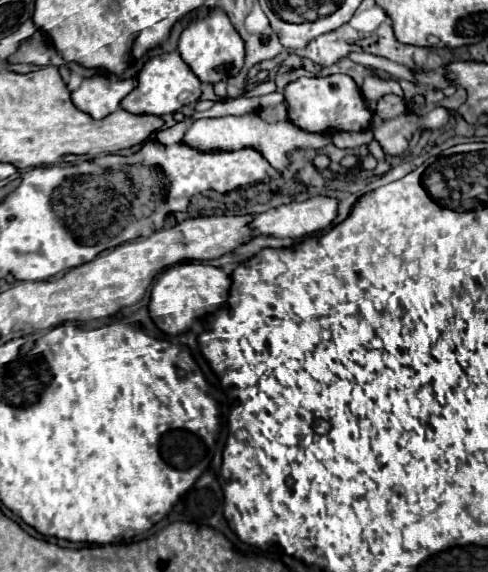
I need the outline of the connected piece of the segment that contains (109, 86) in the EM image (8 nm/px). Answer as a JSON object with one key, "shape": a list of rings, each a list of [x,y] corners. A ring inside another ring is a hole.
{"shape":[[[103,74],[83,78],[81,86],[71,92],[73,104],[91,118],[105,118],[119,108],[119,102],[135,88],[135,80],[113,80]]]}

